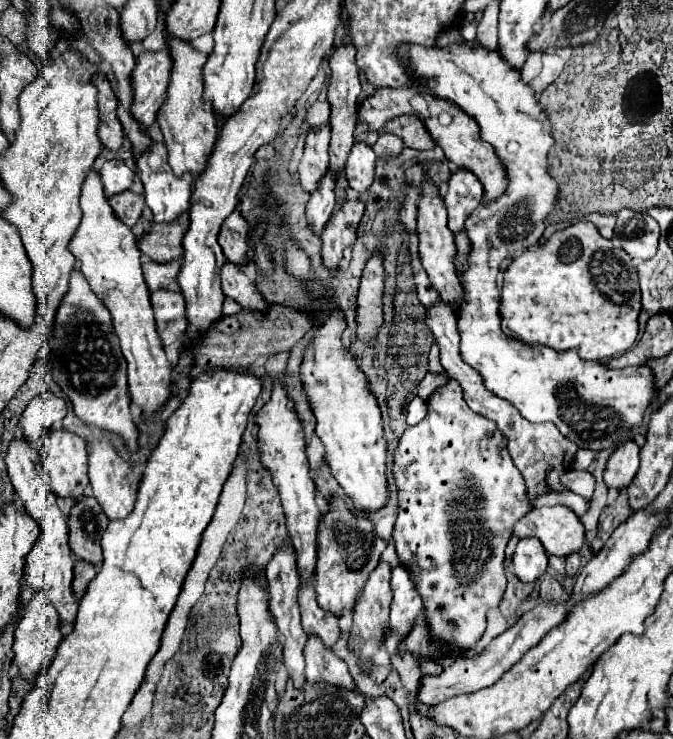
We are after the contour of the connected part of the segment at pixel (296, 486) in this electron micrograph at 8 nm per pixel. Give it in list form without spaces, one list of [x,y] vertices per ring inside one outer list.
[[[273,381],[273,391],[269,403],[255,415],[257,431],[257,449],[261,455],[261,465],[271,473],[271,481],[279,491],[285,517],[287,517],[287,531],[291,543],[297,553],[297,565],[301,567],[301,581],[313,577],[315,561],[317,561],[317,525],[321,521],[321,513],[315,505],[315,483],[309,475],[309,461],[305,453],[305,431],[299,415],[295,409],[287,407],[289,397],[285,391],[283,381]]]

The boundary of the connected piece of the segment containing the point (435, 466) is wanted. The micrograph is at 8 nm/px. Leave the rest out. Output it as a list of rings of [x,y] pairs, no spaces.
[[[449,379],[445,387],[437,389],[427,401],[427,411],[421,423],[403,431],[393,455],[393,477],[399,499],[393,541],[401,563],[413,573],[413,581],[425,603],[431,635],[443,645],[471,649],[485,633],[487,611],[501,603],[507,585],[503,573],[505,547],[513,523],[529,511],[529,495],[521,473],[509,457],[505,435],[501,435],[493,421],[467,407],[457,381]]]

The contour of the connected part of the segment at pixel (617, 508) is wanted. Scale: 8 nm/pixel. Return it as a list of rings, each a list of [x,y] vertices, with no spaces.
[[[619,491],[619,497],[615,503],[607,505],[599,517],[599,529],[597,529],[597,537],[591,541],[591,549],[593,553],[601,551],[601,547],[605,545],[605,541],[611,537],[611,533],[615,531],[615,527],[619,527],[623,521],[627,521],[627,517],[631,515],[631,507],[627,503],[627,493]]]

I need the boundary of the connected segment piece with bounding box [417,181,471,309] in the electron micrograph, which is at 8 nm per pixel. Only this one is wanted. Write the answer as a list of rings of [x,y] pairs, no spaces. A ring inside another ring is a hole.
[[[425,183],[421,197],[419,197],[419,213],[417,213],[417,235],[419,235],[419,257],[421,263],[429,275],[431,285],[439,291],[441,299],[451,301],[451,305],[457,309],[459,307],[459,299],[463,295],[463,287],[459,283],[457,271],[465,271],[467,267],[467,257],[471,251],[469,239],[465,235],[465,231],[459,231],[453,239],[453,233],[447,227],[447,211],[443,205],[443,199],[439,195],[439,189],[435,187],[435,183]],[[457,245],[457,249],[455,249]],[[453,257],[455,257],[455,265],[453,265]]]

